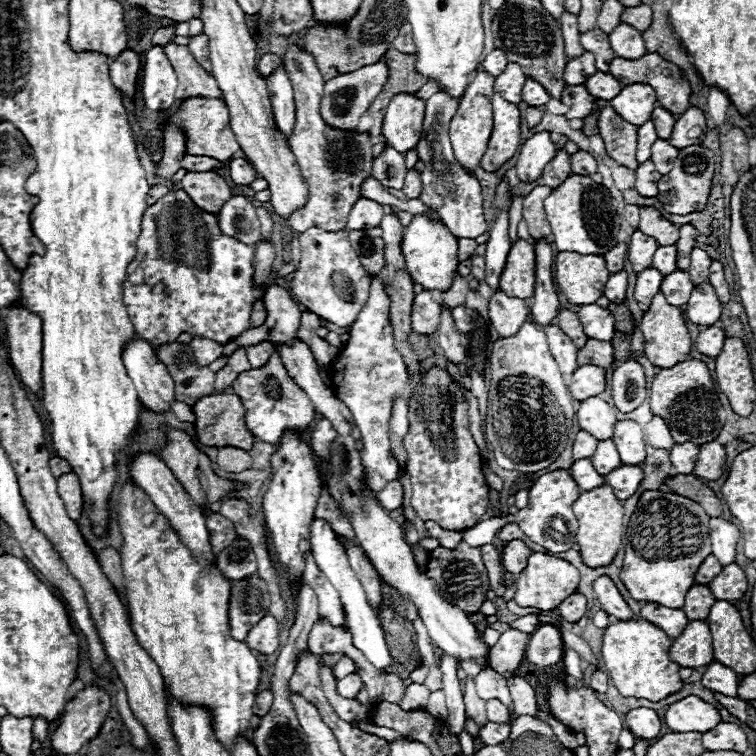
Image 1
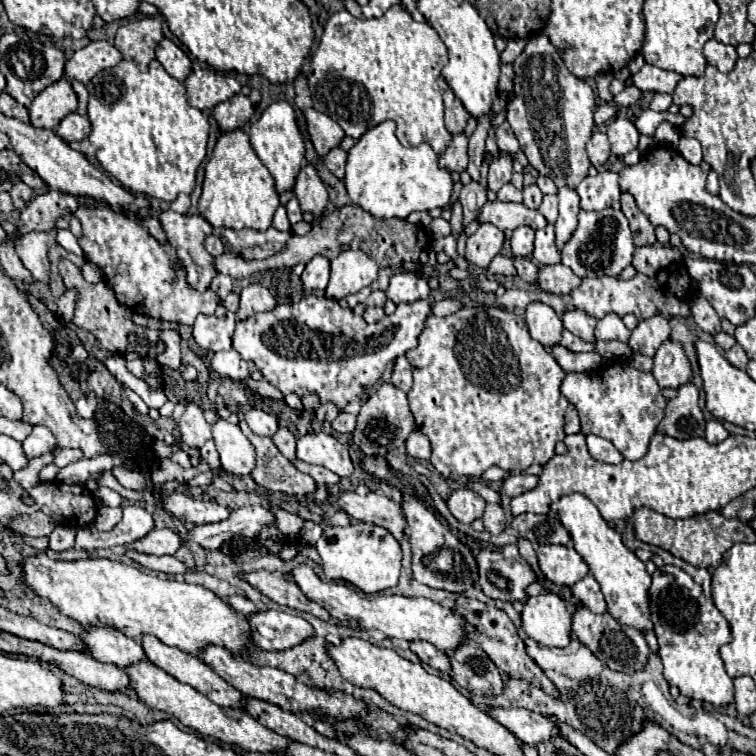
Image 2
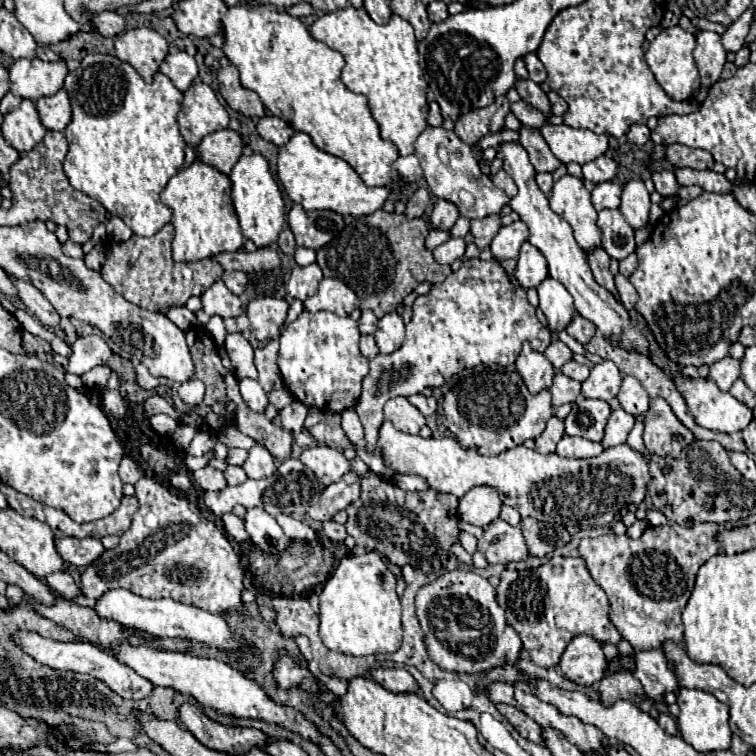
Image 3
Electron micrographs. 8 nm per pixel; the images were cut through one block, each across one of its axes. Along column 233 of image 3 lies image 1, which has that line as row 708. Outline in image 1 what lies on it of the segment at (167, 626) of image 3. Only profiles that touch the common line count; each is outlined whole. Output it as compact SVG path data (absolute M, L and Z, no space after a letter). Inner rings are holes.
M634 708L630 712L626 712L624 716L624 726L638 738L644 740L652 740L660 734L660 718L656 714L656 710L650 708Z

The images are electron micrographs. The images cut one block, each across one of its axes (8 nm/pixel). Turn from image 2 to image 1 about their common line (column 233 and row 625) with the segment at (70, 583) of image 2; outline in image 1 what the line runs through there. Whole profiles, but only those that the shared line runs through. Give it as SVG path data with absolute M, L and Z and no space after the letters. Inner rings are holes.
M616 620L610 624L602 634L602 662L608 672L610 682L616 686L616 690L622 696L634 696L634 698L646 698L650 702L658 702L682 688L682 678L678 674L680 666L668 658L668 650L672 646L672 638L666 636L664 630L644 622L644 620Z

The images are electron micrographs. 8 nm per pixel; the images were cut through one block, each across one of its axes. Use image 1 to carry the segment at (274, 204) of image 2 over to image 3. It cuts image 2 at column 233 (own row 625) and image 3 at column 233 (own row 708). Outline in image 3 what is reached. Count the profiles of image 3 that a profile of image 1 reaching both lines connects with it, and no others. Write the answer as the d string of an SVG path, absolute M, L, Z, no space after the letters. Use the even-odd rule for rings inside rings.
M194 160L188 168L170 178L160 200L172 210L172 226L176 232L172 240L172 258L176 262L194 262L222 252L236 252L244 246L246 240L240 232L236 212L232 212L230 188L232 184L226 174L200 160Z

